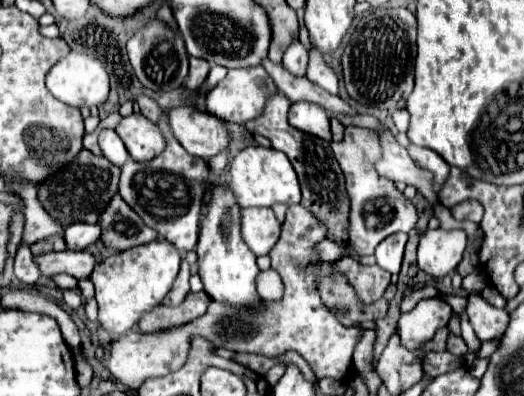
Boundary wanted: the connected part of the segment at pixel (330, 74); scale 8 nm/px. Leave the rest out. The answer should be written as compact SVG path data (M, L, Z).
M312 50L310 62L308 62L308 80L312 80L316 86L322 86L330 94L338 94L338 78L334 70L324 62L322 54Z

